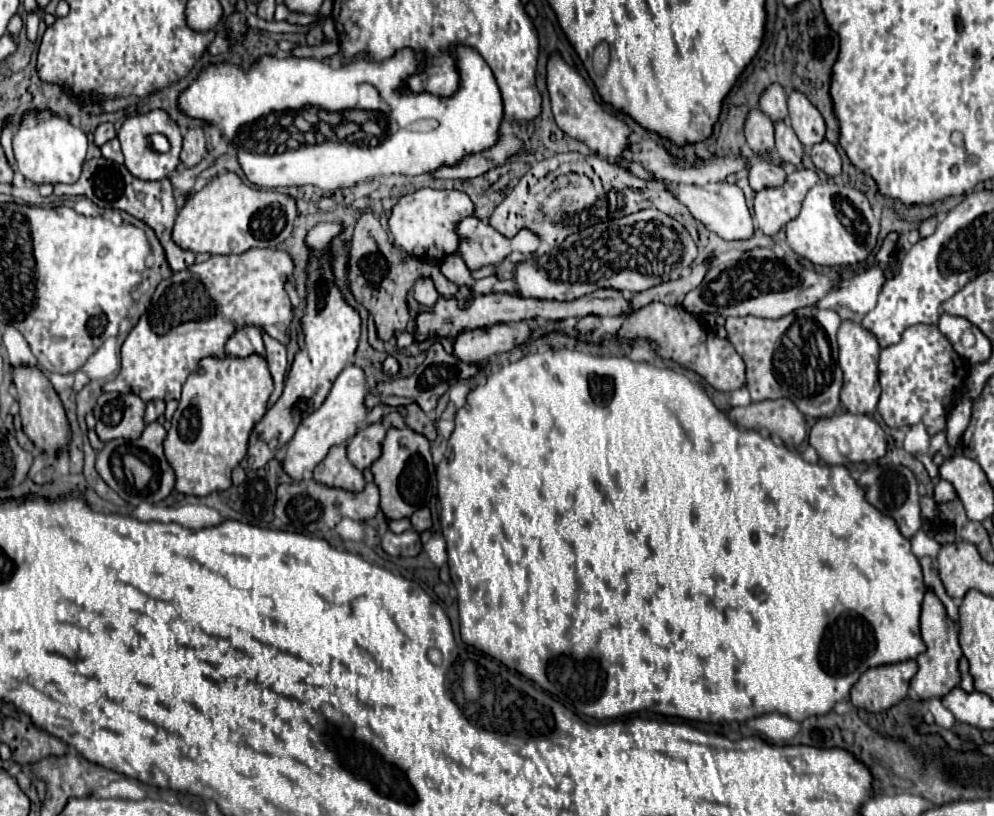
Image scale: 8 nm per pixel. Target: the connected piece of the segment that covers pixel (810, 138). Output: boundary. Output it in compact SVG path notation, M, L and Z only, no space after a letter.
M792 89L788 93L788 117L790 117L792 129L796 131L804 147L812 147L824 141L824 135L826 135L824 117L802 91Z

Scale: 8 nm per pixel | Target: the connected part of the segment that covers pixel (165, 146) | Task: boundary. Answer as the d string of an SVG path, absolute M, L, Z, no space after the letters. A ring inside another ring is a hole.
M160 133L150 135L150 145L152 145L152 149L158 151L158 153L166 153L166 151L170 151L170 143L168 143L166 135L160 135Z

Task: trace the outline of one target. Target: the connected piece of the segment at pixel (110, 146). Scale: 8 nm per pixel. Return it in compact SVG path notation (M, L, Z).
M112 139L112 141L104 143L100 149L102 149L102 157L104 157L104 159L108 159L108 161L116 161L116 163L124 163L124 157L122 157L118 139Z

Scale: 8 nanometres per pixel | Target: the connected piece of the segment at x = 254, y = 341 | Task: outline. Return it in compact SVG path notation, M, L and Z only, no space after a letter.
M244 327L244 329L236 331L226 343L226 353L230 357L240 357L240 359L250 357L250 355L266 357L262 333L256 327Z

